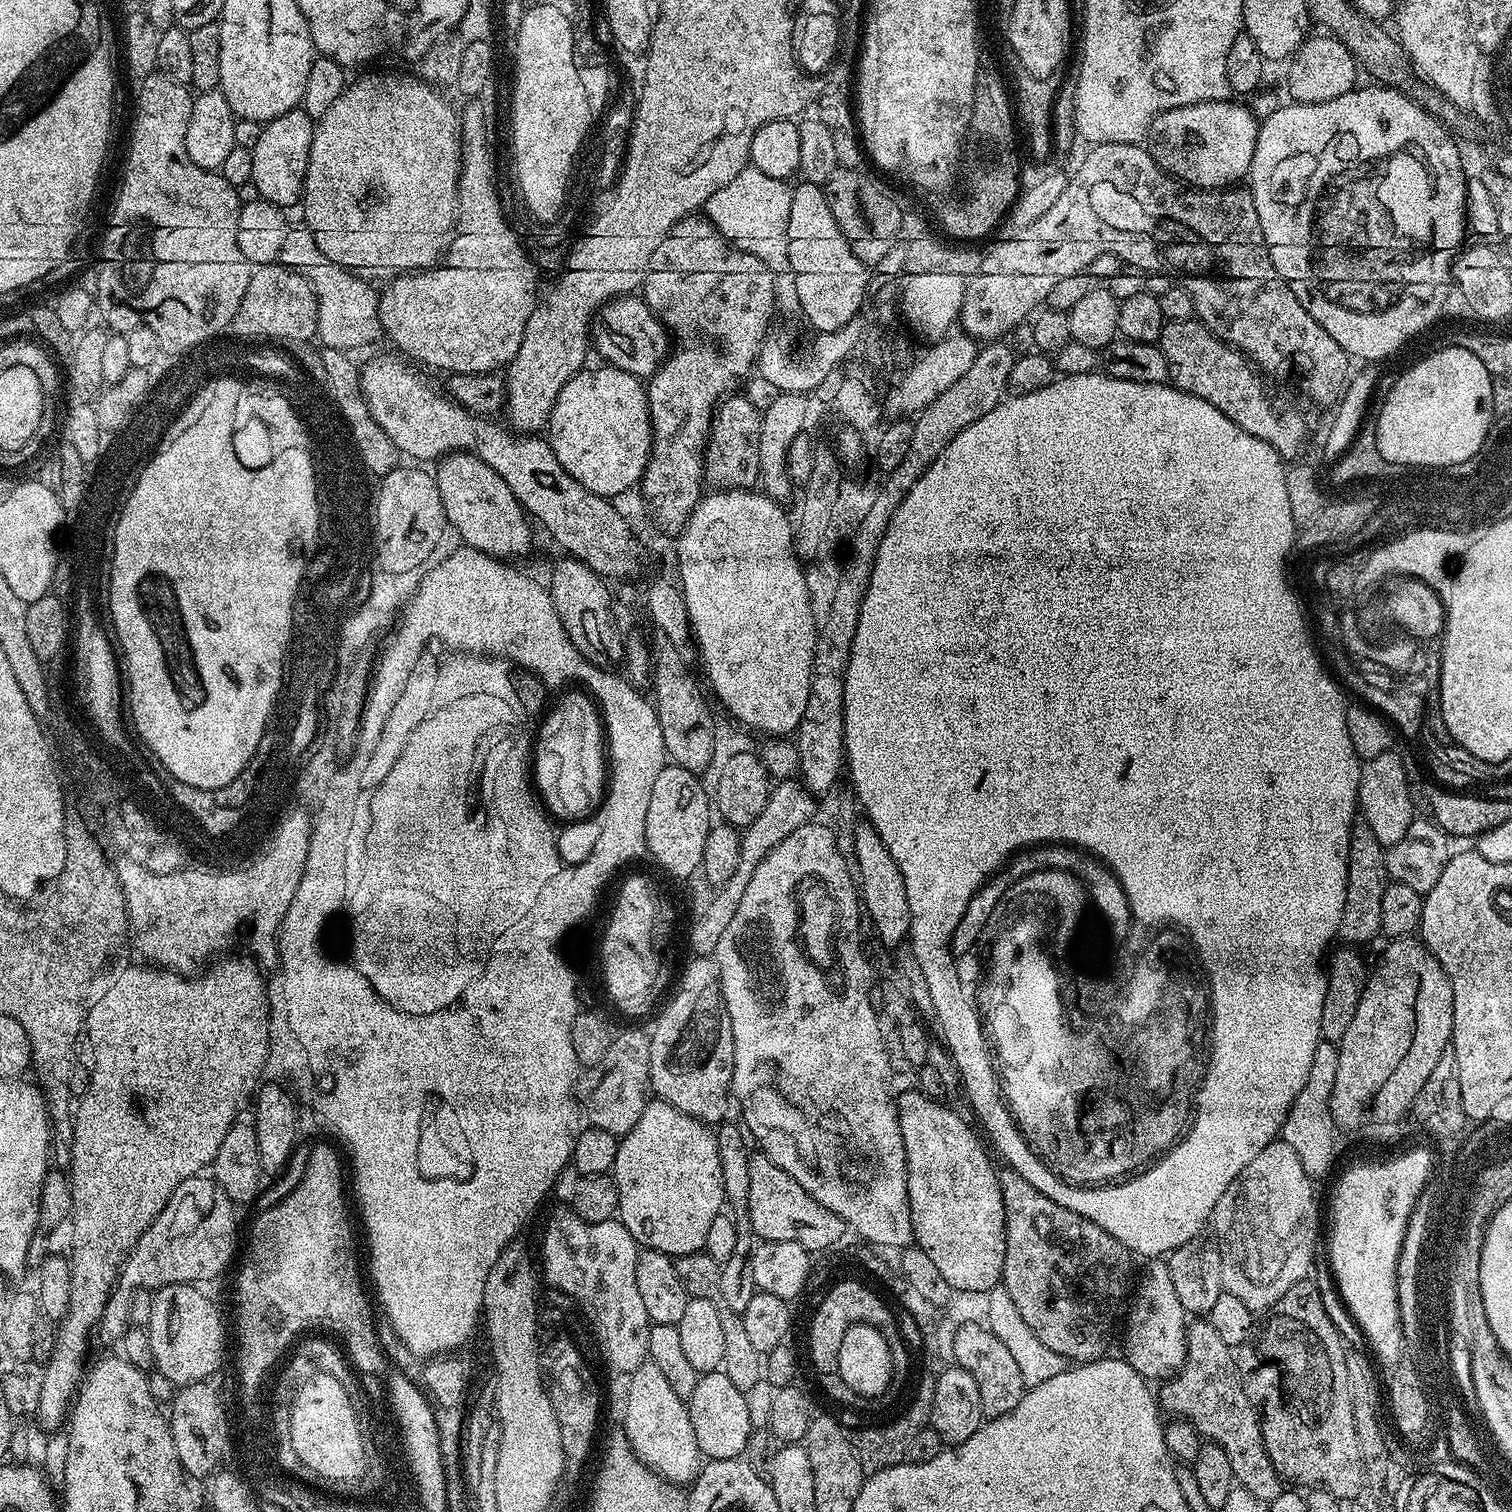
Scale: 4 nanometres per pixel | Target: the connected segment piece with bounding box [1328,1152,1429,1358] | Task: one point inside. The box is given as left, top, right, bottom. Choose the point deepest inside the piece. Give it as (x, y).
(1370, 1211)

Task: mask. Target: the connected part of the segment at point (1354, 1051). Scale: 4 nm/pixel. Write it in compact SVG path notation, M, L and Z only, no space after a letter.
M1415 935L1392 938L1387 943L1388 945L1385 946L1384 953L1380 956L1380 961L1373 968L1371 965L1364 982L1364 989L1360 995L1358 1010L1354 1010L1354 1019L1350 1022L1346 1034L1342 1034L1342 1038L1338 1041L1340 1053L1338 1054L1338 1075L1334 1082L1334 1094L1332 1095L1332 1119L1343 1121L1344 1124L1359 1124L1363 1123L1364 1120L1373 1118L1387 1119L1387 1116L1394 1116L1400 1112L1400 1109L1408 1104L1408 1100L1414 1102L1418 1090L1422 1090L1426 1078L1430 1078L1430 1074L1434 1071L1434 1066L1438 1063L1438 1058L1442 1058L1445 1049L1444 1046L1451 1045L1452 1043L1454 990L1452 989L1452 983L1446 974L1446 970L1442 970L1438 958L1424 945L1424 941Z

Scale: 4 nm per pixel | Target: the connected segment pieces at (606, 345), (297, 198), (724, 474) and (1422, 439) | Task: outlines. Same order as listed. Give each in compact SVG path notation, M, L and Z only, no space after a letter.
M625 294L608 301L601 308L598 318L605 324L597 325L594 346L611 367L626 370L644 380L650 378L668 358L672 348L670 333L643 297Z
M300 106L291 108L291 110L286 114L282 114L278 118L274 118L273 120L267 121L267 123L265 123L263 127L261 127L260 133L258 134L258 146L254 146L253 148L251 148L252 157L254 158L254 170L252 171L251 187L253 189L256 188L255 195L259 197L259 199L265 200L266 202L270 202L271 204L277 204L279 208L283 208L285 210L291 209L290 208L291 204L294 204L294 206L296 206L301 203L304 179L306 178L306 172L307 172L307 162L310 161L310 148L311 148L313 127L314 127L314 121L311 120L311 118L308 117L306 113L304 113L303 107Z
M728 398L717 407L712 422L712 430L708 434L708 447L704 450L704 484L712 490L748 490L753 487L760 479L760 418L761 409L755 408L748 400L736 400L737 398Z
M1465 348L1442 351L1404 376L1380 420L1380 448L1388 460L1429 463L1441 470L1478 454L1490 430L1494 390L1482 358Z

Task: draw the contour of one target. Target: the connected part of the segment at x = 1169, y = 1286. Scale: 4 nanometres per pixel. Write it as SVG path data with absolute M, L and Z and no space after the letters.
M1160 1258L1151 1259L1133 1287L1128 1304L1128 1318L1124 1330L1123 1357L1128 1364L1150 1382L1171 1379L1185 1362L1188 1353L1186 1313L1178 1294L1175 1293L1174 1282L1170 1279L1167 1261Z

